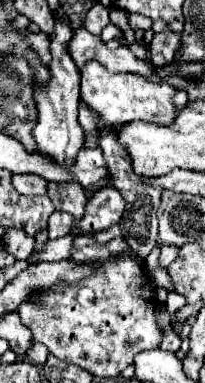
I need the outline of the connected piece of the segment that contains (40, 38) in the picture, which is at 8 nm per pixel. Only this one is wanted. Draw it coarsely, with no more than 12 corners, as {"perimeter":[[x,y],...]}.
{"perimeter":[[27,33],[29,49],[37,51],[43,63],[49,63],[49,37],[45,33]]}

